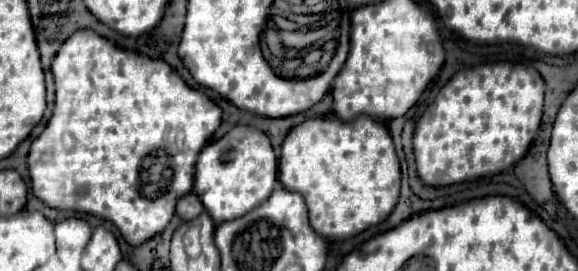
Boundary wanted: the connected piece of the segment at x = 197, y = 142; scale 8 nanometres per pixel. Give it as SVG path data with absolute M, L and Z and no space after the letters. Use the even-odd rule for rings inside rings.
M75 31L53 59L55 109L45 131L31 143L27 157L31 187L47 207L79 211L111 221L131 245L141 245L159 235L175 213L175 203L193 189L195 161L199 151L211 141L221 125L221 109L201 91L191 89L181 75L163 59L149 59L135 51L125 51L95 31ZM165 151L171 159L173 179L169 191L157 199L141 197L139 167L143 157Z

